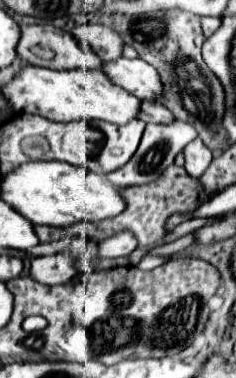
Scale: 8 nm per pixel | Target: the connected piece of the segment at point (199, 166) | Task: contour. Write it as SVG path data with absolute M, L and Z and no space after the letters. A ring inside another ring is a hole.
M195 139L191 141L185 149L183 149L183 155L185 155L185 171L191 175L191 177L201 177L203 171L207 169L207 165L213 161L213 153L203 145L203 141Z

